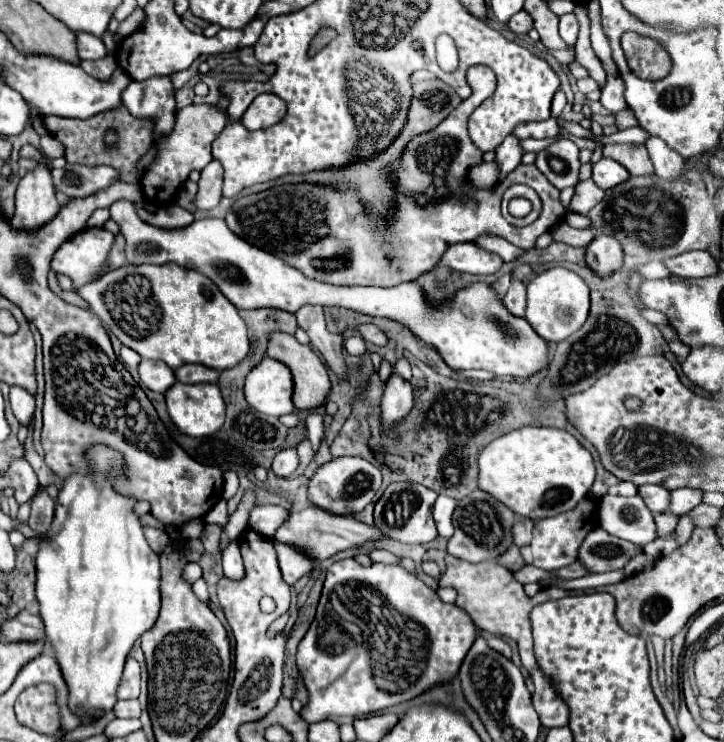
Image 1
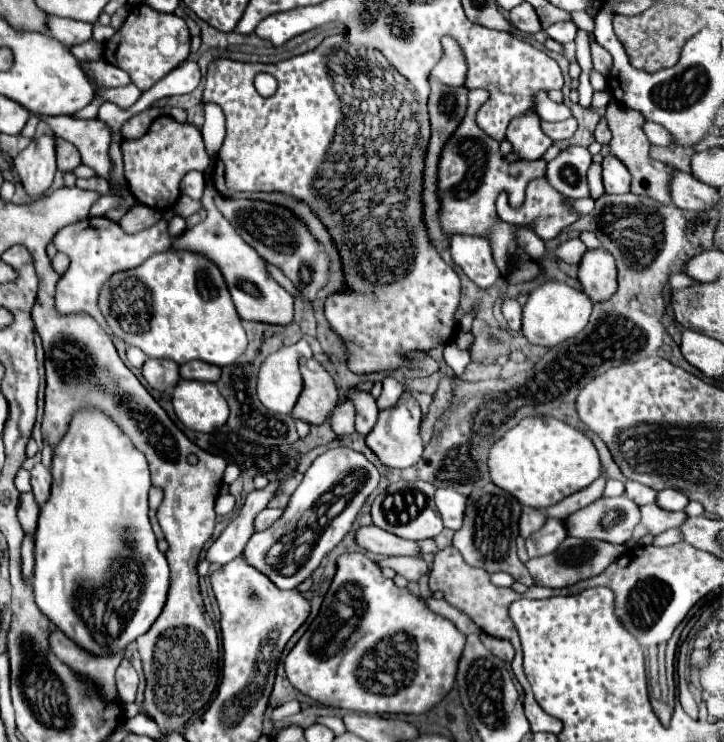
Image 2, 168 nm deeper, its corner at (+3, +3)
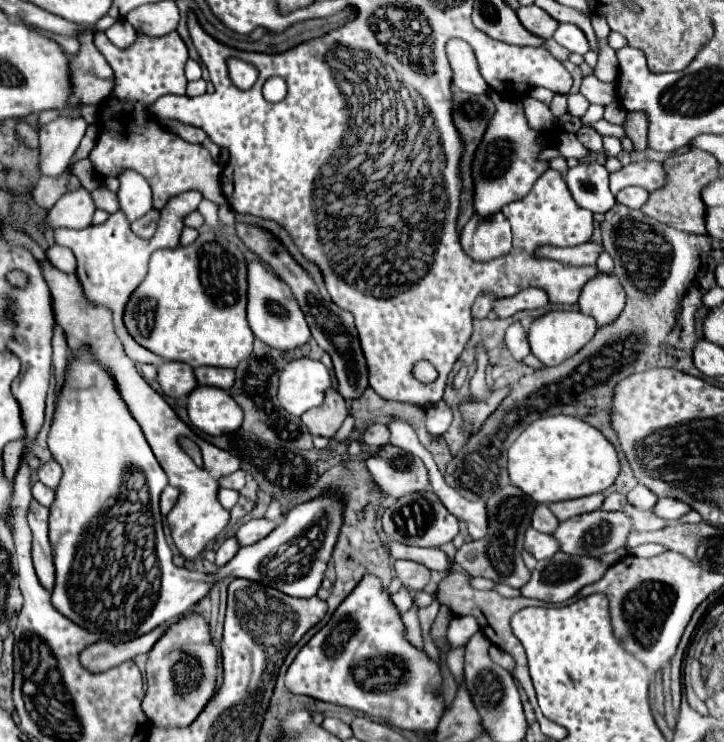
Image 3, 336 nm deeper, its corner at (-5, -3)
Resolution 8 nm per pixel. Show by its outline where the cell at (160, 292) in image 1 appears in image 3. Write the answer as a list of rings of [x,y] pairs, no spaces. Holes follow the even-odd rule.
[[[233,230],[201,232],[189,246],[177,246],[173,250],[157,250],[149,262],[149,274],[143,284],[133,292],[125,308],[125,326],[129,334],[147,350],[155,352],[163,360],[187,362],[193,368],[221,366],[237,368],[253,350],[253,332],[245,318],[247,308],[247,254]]]

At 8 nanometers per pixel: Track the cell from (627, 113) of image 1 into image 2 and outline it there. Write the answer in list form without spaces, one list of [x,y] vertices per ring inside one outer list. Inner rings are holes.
[[[605,117],[601,118],[596,130],[595,130],[595,139],[600,144],[608,144],[612,138],[611,131],[609,131],[609,127],[607,125],[607,121]]]

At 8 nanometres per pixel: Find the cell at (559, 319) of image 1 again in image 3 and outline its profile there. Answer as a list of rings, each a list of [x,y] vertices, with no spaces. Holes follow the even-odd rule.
[[[555,310],[541,318],[535,318],[535,322],[529,328],[529,344],[531,352],[545,364],[545,366],[557,366],[577,354],[597,332],[597,324],[591,316],[581,314],[579,310]]]

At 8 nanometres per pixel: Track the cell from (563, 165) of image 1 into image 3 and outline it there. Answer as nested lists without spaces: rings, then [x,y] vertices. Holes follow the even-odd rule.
[[[581,162],[579,166],[569,168],[565,182],[575,202],[593,214],[605,214],[615,204],[615,196],[609,190],[609,172],[601,164]]]

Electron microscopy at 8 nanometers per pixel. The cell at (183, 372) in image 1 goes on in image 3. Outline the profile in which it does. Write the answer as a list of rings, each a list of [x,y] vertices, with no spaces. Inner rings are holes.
[[[201,366],[201,368],[195,368],[195,376],[197,376],[199,384],[217,386],[217,388],[223,388],[223,390],[229,390],[235,382],[235,370],[231,370],[231,368]]]

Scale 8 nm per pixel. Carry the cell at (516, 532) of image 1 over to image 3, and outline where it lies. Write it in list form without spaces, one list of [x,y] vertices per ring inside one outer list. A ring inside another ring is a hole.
[[[539,504],[539,506],[535,508],[535,512],[533,512],[533,528],[539,530],[539,532],[551,534],[557,526],[559,526],[557,516],[555,516],[545,504]]]

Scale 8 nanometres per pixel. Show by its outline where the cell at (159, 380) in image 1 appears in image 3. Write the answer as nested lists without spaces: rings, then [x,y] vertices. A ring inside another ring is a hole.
[[[163,362],[157,380],[161,384],[161,390],[171,398],[187,396],[197,386],[193,368],[185,362]]]

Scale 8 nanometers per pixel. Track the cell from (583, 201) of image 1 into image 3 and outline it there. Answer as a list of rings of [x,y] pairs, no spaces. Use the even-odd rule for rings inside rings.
[[[631,162],[619,172],[611,174],[611,192],[617,194],[625,186],[641,186],[649,192],[665,186],[667,174],[661,162]]]

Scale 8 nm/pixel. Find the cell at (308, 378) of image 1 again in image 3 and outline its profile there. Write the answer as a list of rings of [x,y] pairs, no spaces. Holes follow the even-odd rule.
[[[329,390],[325,396],[323,406],[315,408],[315,410],[307,410],[301,420],[305,422],[305,426],[309,428],[309,432],[313,436],[325,436],[325,438],[333,438],[335,432],[341,428],[343,420],[347,418],[347,406],[343,396],[337,390]]]

